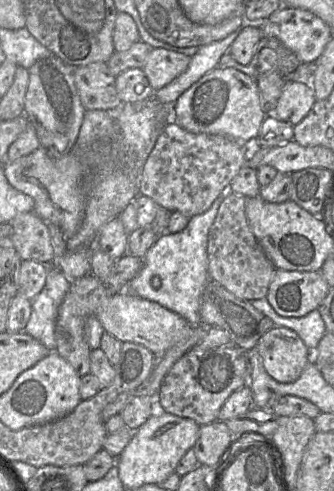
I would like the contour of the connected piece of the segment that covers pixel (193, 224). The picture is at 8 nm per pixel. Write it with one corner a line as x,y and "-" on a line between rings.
228,186
207,211
190,217
183,231
175,234
166,233
159,237
143,257
143,267
129,281
126,291
158,303
183,317
192,326
202,325
200,305
208,281
208,235
220,204
230,193
232,192

